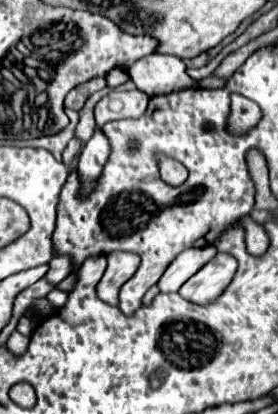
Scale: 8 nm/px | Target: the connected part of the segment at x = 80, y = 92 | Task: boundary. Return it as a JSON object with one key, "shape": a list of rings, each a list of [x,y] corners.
{"shape":[[[102,77],[92,79],[92,81],[88,81],[88,83],[82,83],[82,85],[74,87],[74,89],[66,95],[66,107],[74,109],[74,111],[80,111],[82,105],[86,103],[86,99],[88,99],[92,93],[100,91],[102,87],[106,87],[106,79],[102,79]]]}

